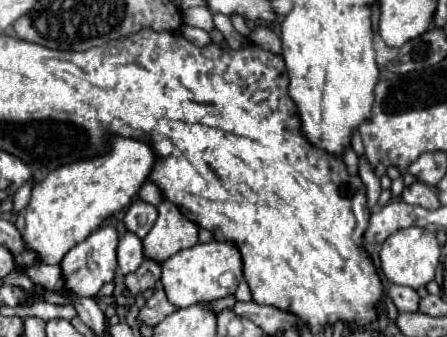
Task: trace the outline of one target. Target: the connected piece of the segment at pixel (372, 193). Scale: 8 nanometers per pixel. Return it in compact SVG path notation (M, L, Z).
M364 154L360 156L358 170L360 170L360 178L362 178L362 182L366 184L368 206L374 210L374 208L376 208L376 204L378 204L378 196L380 196L380 192L382 192L382 188L380 188L380 178L374 174L374 170L372 170L372 166L370 166L370 162L366 160L366 156L364 156Z

